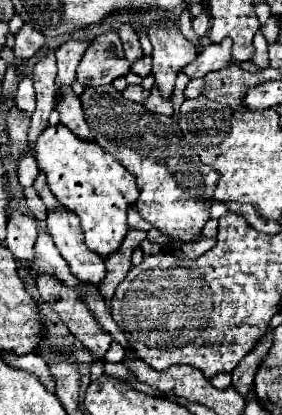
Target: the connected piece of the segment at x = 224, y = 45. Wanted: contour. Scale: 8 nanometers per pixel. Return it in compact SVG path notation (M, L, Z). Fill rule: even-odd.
M224 39L222 43L210 43L210 45L206 45L200 51L200 55L196 57L196 61L184 67L184 73L190 79L198 79L198 77L208 75L210 71L224 69L232 61L230 49L232 49L232 41L228 41L228 39Z

